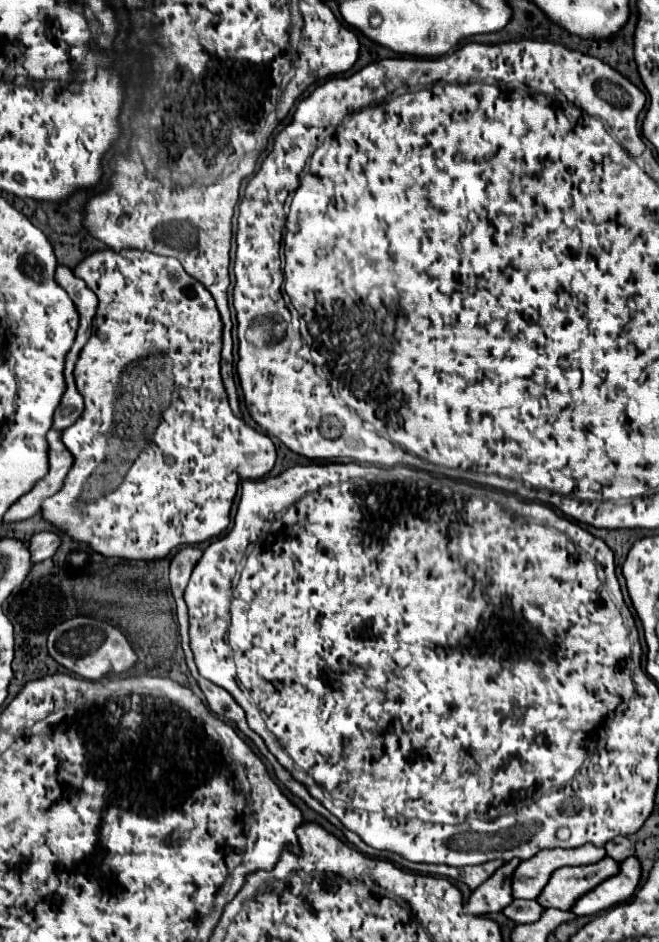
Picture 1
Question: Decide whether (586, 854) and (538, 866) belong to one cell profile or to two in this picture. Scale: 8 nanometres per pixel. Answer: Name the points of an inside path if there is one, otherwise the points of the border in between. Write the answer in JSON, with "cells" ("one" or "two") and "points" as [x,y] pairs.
{"cells":"one","points":[[560,862]]}

